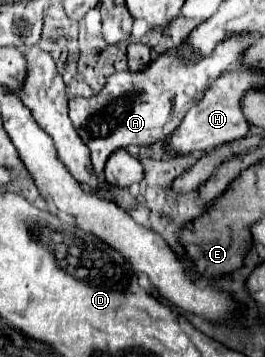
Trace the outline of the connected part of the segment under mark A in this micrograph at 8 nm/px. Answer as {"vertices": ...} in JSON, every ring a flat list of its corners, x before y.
{"vertices":[[229,37,217,47,217,51,213,51,211,57,197,63,179,61,175,59,175,51,167,51,141,71,121,71,111,75,101,93,89,99,71,99,69,119,73,121,83,143,91,149,93,171,97,175,103,173,107,155,121,147,149,147,167,139,177,129,189,107,201,99,209,83,239,63,245,47,247,37]]}

